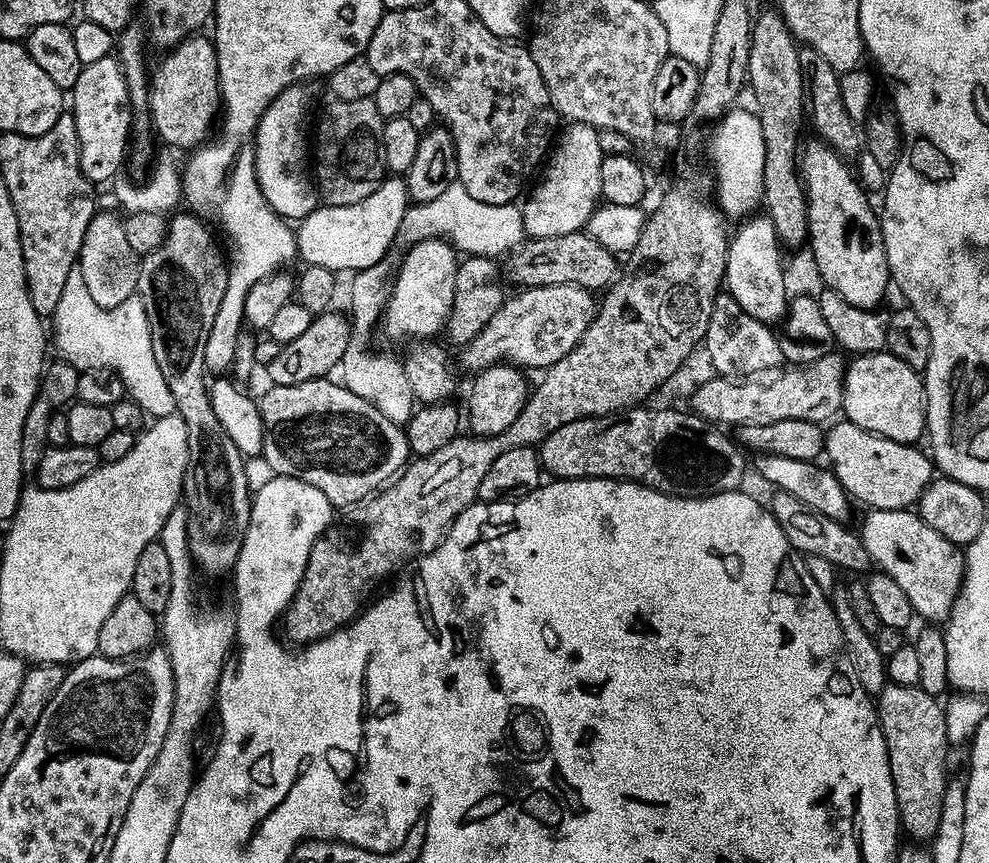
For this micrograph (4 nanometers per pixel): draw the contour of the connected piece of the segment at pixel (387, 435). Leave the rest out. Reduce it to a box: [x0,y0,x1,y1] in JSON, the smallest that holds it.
[258,378,410,509]

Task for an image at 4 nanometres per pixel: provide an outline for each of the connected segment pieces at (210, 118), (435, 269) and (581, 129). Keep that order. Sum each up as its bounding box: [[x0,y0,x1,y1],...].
[[148,34,222,150],[382,238,456,340],[522,123,604,239]]

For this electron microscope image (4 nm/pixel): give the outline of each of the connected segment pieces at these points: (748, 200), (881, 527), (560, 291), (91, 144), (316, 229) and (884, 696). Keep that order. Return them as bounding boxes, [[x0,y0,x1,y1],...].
[[706,107,764,218],[858,508,965,622],[460,284,597,374],[70,55,134,186],[295,178,409,274],[878,684,950,842]]

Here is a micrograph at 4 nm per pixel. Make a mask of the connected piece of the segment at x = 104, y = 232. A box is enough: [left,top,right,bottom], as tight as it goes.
[78,211,141,308]

